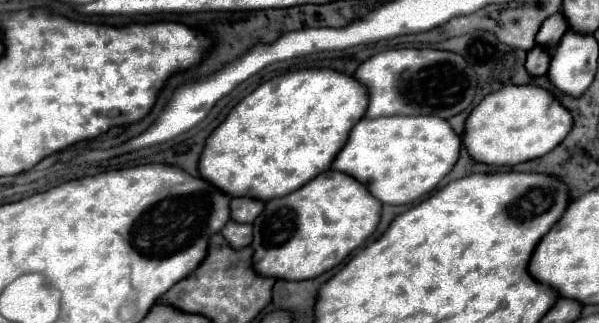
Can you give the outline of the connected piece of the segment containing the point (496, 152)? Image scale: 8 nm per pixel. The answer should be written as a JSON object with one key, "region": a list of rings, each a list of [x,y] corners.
{"region":[[[534,85],[502,87],[496,93],[486,95],[468,115],[462,145],[476,163],[494,167],[514,167],[524,161],[538,159],[550,153],[564,141],[572,129],[572,115],[548,93]]]}

